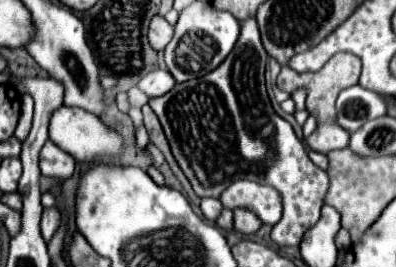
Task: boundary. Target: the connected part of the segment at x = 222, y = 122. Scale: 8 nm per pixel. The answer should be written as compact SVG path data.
M247 18L241 22L241 32L239 32L235 48L217 66L217 70L213 70L197 80L187 80L185 84L175 84L175 88L169 94L151 98L149 106L157 114L161 126L165 130L165 136L169 140L171 152L199 198L219 198L221 192L237 180L253 180L259 184L273 186L281 194L283 216L273 226L271 240L277 242L279 246L299 246L303 234L309 228L313 228L321 218L321 206L323 206L325 194L329 190L329 176L327 176L327 172L323 172L309 160L309 156L307 156L301 140L295 136L291 124L285 122L281 116L277 116L275 110L271 108L271 102L269 102L269 96L265 90L267 60L269 60L269 56L261 44L257 22L255 22L255 18Z

